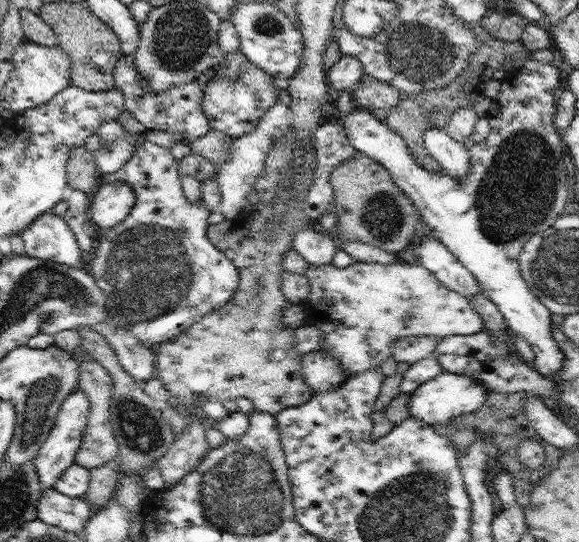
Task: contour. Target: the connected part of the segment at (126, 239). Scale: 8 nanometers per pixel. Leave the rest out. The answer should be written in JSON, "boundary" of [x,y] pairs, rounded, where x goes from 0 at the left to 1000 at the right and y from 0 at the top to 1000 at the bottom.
{"boundary":[[[244,253],[233,264],[230,284],[202,317],[171,323],[171,334],[181,338],[209,334],[226,341],[233,352],[233,376],[216,406],[171,434],[149,496],[181,546],[190,577],[185,592],[199,603],[223,607],[250,640],[264,642],[333,601],[354,579],[383,568],[402,548],[415,511],[402,483],[363,446],[359,410],[364,391],[347,376],[347,363],[337,373],[320,365],[307,293],[294,273],[271,269]]]}

